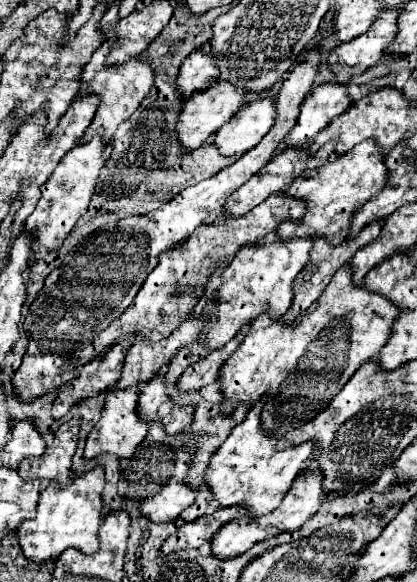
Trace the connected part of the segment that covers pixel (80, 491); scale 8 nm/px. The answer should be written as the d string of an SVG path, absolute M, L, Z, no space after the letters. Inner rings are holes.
M95 466L93 470L79 474L73 478L69 486L59 486L55 480L41 492L37 514L31 520L23 520L19 526L19 544L25 550L25 556L33 562L41 564L45 560L57 558L65 548L81 548L85 554L93 554L99 548L97 528L103 518L103 500L101 492L105 486L105 470L103 466Z

